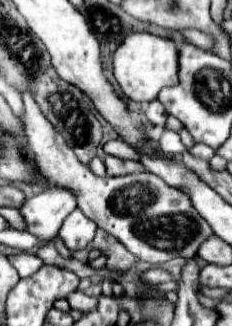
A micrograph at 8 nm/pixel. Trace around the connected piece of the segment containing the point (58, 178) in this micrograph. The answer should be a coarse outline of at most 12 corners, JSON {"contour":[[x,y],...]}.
{"contour":[[19,116],[39,174],[139,260],[193,258],[213,230],[151,172],[95,176],[43,116]]}

